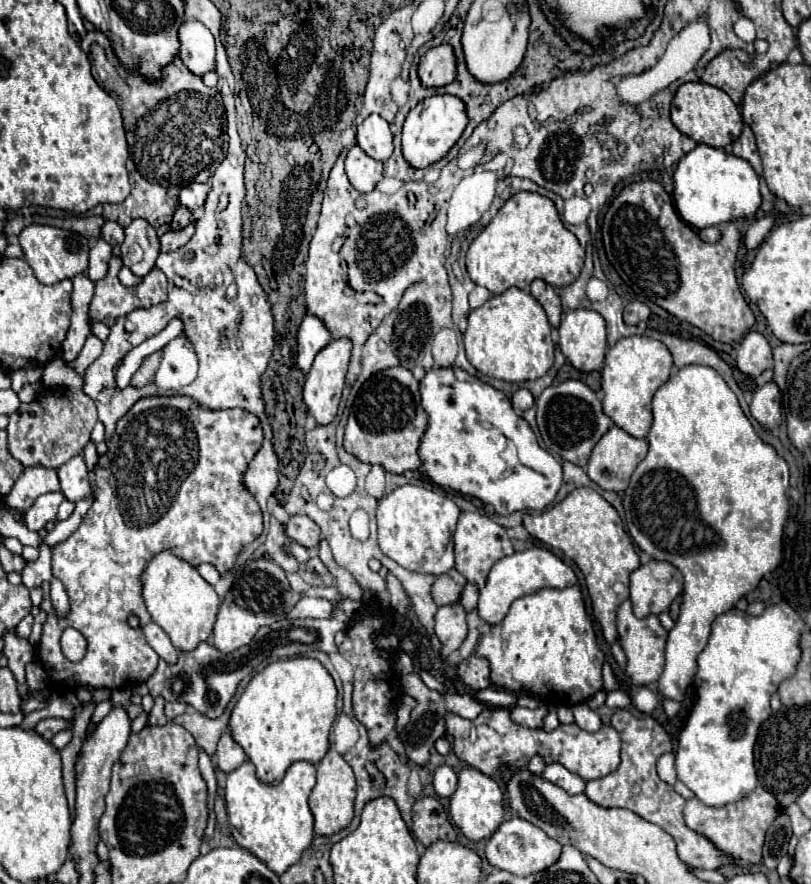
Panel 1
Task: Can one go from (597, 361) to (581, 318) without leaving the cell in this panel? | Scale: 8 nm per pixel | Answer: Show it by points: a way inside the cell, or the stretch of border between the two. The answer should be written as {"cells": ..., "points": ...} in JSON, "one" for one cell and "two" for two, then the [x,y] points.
{"cells":"one","points":[[589,350],[590,318]]}

